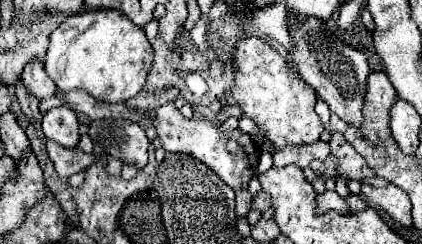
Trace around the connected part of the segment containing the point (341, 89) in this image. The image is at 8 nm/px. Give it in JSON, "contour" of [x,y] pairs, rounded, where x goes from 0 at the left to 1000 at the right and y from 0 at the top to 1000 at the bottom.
{"contour":[[[685,74],[685,131],[699,180],[690,238],[704,262],[704,287],[713,295],[723,336],[751,369],[751,385],[775,418],[789,467],[799,467],[827,516],[855,525],[860,402],[870,377],[870,320],[879,303],[870,238],[841,197],[808,180],[775,115],[775,98],[751,74],[732,74],[723,98],[699,98],[699,82]]]}

